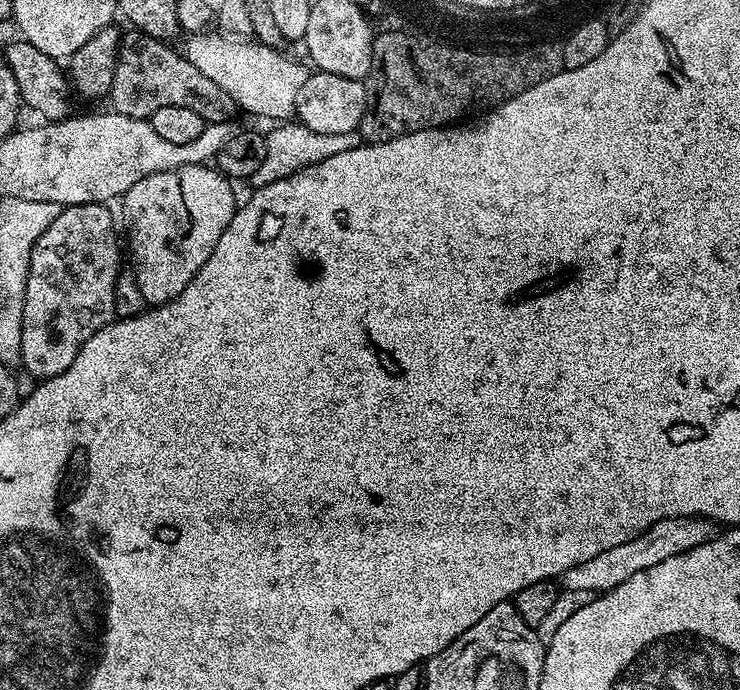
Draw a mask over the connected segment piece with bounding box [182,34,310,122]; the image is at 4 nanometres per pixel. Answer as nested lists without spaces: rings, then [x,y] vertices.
[[[192,34],[182,46],[182,52],[190,63],[198,68],[215,85],[230,94],[237,109],[265,116],[270,122],[288,122],[293,119],[298,102],[298,90],[310,75],[309,69],[287,60],[283,51],[267,48],[259,42],[244,44],[240,38],[208,36],[212,34]]]

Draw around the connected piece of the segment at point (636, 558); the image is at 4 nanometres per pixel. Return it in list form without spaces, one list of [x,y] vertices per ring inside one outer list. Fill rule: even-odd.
[[[675,516],[662,522],[654,522],[638,538],[630,538],[630,542],[622,542],[622,546],[614,546],[610,550],[602,550],[590,562],[582,562],[578,566],[570,566],[558,578],[559,587],[563,590],[584,590],[597,594],[614,590],[614,586],[622,586],[626,578],[634,578],[638,570],[646,570],[650,566],[658,566],[658,562],[666,562],[666,558],[674,558],[674,554],[686,554],[686,550],[694,550],[694,546],[702,546],[707,540],[714,540],[718,535],[717,525],[711,520],[699,516]]]

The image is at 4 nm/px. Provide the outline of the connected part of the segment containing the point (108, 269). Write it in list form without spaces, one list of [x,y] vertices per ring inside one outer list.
[[[82,204],[61,207],[57,211],[54,222],[50,222],[50,226],[46,226],[46,230],[42,234],[42,238],[38,238],[38,242],[34,246],[34,250],[30,254],[30,270],[26,280],[26,290],[24,291],[24,309],[22,310],[22,342],[20,343],[19,359],[24,360],[24,368],[33,376],[33,381],[41,382],[54,378],[58,374],[62,374],[74,362],[74,358],[78,358],[78,350],[82,350],[82,346],[94,334],[98,334],[98,330],[102,330],[107,324],[112,323],[116,316],[116,307],[114,306],[114,290],[116,283],[122,271],[120,265],[120,244],[122,248],[122,240],[116,237],[116,220],[112,217],[111,207],[99,204]]]

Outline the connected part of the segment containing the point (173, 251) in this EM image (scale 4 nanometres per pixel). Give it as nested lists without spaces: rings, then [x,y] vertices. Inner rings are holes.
[[[194,164],[182,166],[180,169],[154,173],[149,177],[143,178],[140,182],[135,182],[134,186],[131,186],[128,192],[123,195],[124,212],[128,215],[128,240],[126,236],[126,244],[127,247],[128,244],[132,247],[132,264],[130,264],[130,268],[131,271],[135,272],[138,287],[142,289],[142,298],[146,298],[149,306],[168,304],[174,298],[178,298],[178,294],[182,294],[182,290],[186,290],[186,286],[190,286],[194,274],[198,274],[198,270],[202,270],[202,266],[206,266],[214,246],[218,246],[218,238],[222,238],[222,230],[226,230],[226,226],[230,226],[230,218],[234,218],[238,207],[236,192],[232,188],[235,188],[233,181],[229,180],[223,172],[208,164]]]

